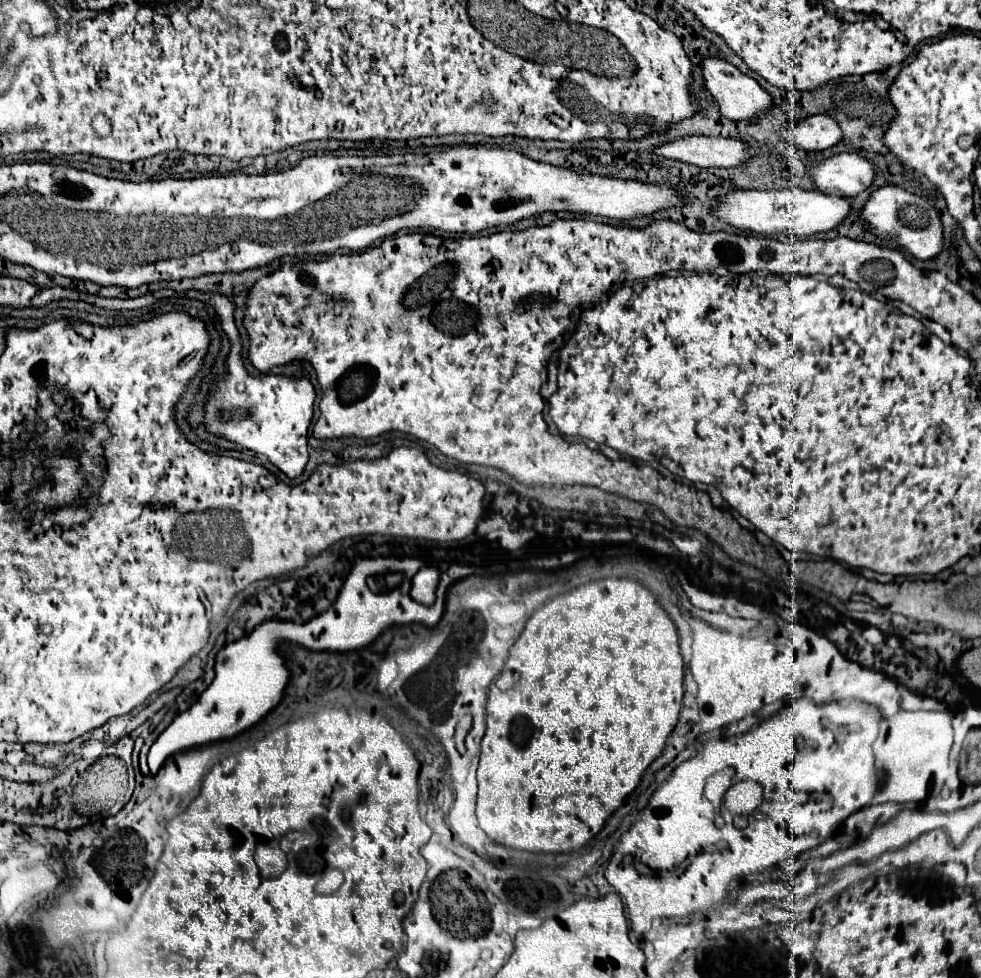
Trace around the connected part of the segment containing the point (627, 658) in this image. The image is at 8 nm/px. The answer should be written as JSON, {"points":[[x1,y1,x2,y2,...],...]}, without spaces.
{"points":[[632,577,598,579,586,585,580,585,568,593,562,593,550,599,544,607,540,607,528,619,522,635,512,645,506,665,520,673,520,683,512,691,500,691,496,685,490,687,490,697,488,697,488,707,486,707,488,729,482,739,482,755,480,755,480,765,478,765,476,815,478,815,480,827,486,831,486,835,492,841,504,847,536,851,536,853,538,851,544,851,544,853,576,851,604,827,604,821,622,805,624,797,636,789,642,773,662,753,668,735,678,723,680,703,684,695,684,685,682,685,684,661,682,661,680,647,678,647,676,625,668,617,668,613,662,609,656,595,650,589,646,589,640,581]]}

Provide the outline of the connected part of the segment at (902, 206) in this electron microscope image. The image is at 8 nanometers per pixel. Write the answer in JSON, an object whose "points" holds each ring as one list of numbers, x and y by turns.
{"points":[[882,185,864,203,858,213,860,221,866,221,870,227,882,231,882,239,896,243,908,255,926,261,936,257,942,251,942,225,938,211,922,197,912,195,896,185]]}

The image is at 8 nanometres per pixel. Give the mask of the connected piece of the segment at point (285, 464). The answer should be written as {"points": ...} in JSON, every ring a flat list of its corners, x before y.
{"points":[[202,293,202,301,210,303,220,319,222,327,232,341,232,351,228,355,228,373,230,377,210,395,206,405,206,427,210,433,226,437,238,443,244,449,266,455,282,473,290,479,298,477,308,461,308,443,306,433,314,415,314,399,316,391,308,377,284,377,284,375,264,375,252,377,242,363,242,339,238,327,234,323,236,305,228,301,228,297,220,297,220,293]]}

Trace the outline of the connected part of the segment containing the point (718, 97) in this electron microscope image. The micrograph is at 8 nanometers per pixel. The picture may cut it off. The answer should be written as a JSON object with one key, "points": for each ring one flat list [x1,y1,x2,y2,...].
{"points":[[704,57,702,59,702,77,704,77,704,89,716,103,722,117,738,121,738,119,752,119,756,115,762,115,766,109,772,107,772,97,758,85,756,79,740,73,732,63,726,63,716,57]]}

